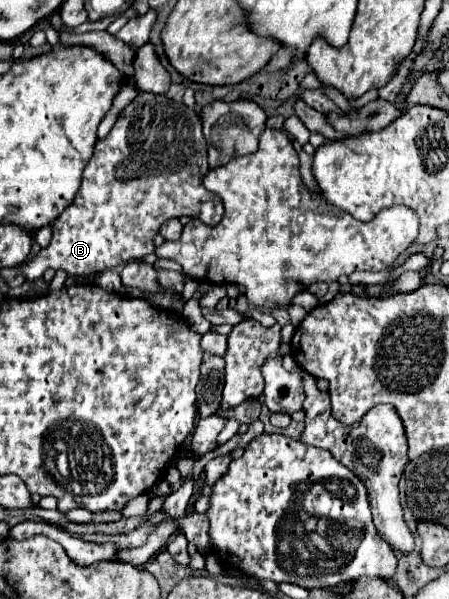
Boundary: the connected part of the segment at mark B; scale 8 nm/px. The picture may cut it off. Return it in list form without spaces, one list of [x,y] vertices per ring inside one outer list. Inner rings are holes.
[[[139,93],[137,99],[119,115],[107,137],[95,143],[95,153],[85,165],[79,193],[59,215],[59,219],[53,221],[53,237],[49,247],[41,249],[19,269],[27,275],[27,279],[39,279],[45,269],[63,269],[67,275],[101,273],[153,253],[153,237],[171,217],[191,215],[201,217],[201,221],[207,225],[219,223],[223,217],[223,201],[219,195],[203,187],[207,171],[207,141],[201,131],[199,115],[187,105],[169,99],[167,95]]]

